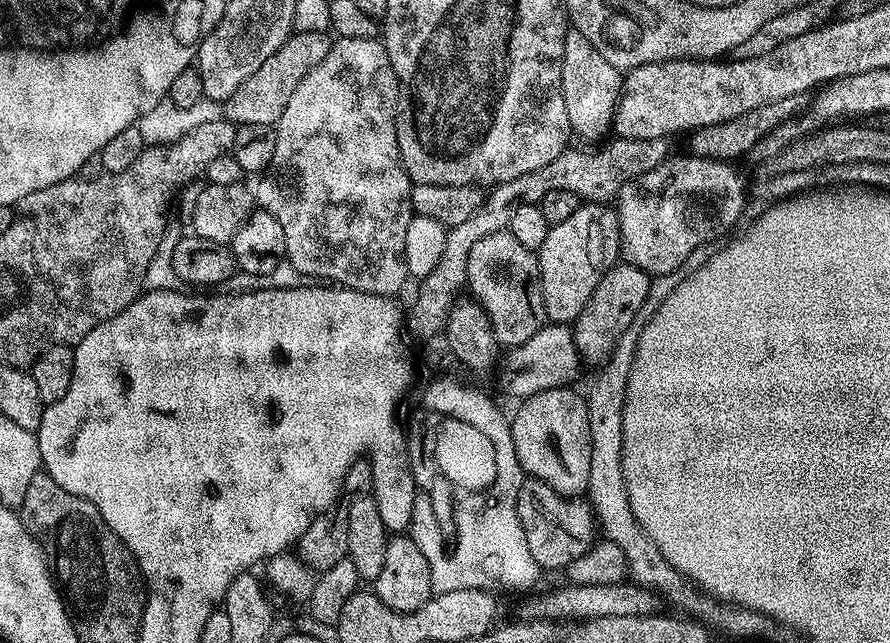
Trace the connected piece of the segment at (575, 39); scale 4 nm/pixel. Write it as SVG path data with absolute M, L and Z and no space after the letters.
M569 27L562 46L562 98L566 102L570 126L577 137L585 136L588 142L601 139L599 136L603 134L604 128L606 132L609 127L616 103L620 100L621 87L621 69L610 66L610 62L606 62L606 58L594 50L586 34Z

